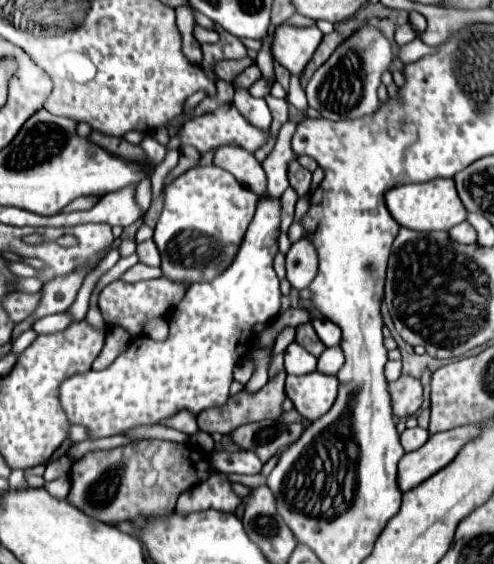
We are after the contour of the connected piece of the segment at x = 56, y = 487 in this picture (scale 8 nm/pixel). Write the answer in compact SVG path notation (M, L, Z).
M57 478L53 482L47 482L45 490L55 498L65 498L69 494L69 478Z

